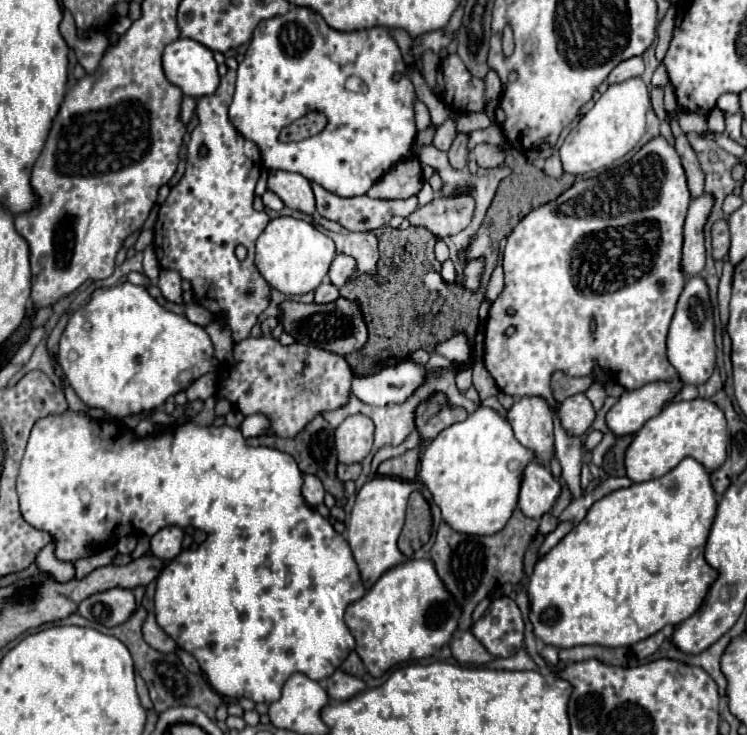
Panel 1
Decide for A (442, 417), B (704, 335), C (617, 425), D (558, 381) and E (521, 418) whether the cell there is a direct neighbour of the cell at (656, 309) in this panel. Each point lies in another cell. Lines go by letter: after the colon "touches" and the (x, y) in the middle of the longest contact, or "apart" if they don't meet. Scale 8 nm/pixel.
A: apart
B: touches (668, 330)
C: touches (650, 383)
D: touches (566, 375)
E: touches (538, 395)

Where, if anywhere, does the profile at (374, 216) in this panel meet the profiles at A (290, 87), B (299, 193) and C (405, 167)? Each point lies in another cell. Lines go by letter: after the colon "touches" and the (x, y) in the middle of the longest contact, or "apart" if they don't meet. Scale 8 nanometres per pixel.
A: touches (336, 193)
B: touches (314, 197)
C: touches (389, 199)

